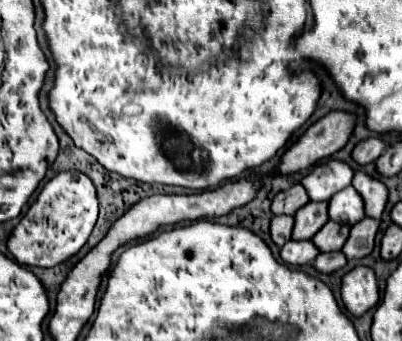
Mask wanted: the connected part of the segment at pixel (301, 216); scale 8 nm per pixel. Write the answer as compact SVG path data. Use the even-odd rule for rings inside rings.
M309 202L295 214L293 240L311 240L323 224L329 220L329 204L327 202Z

